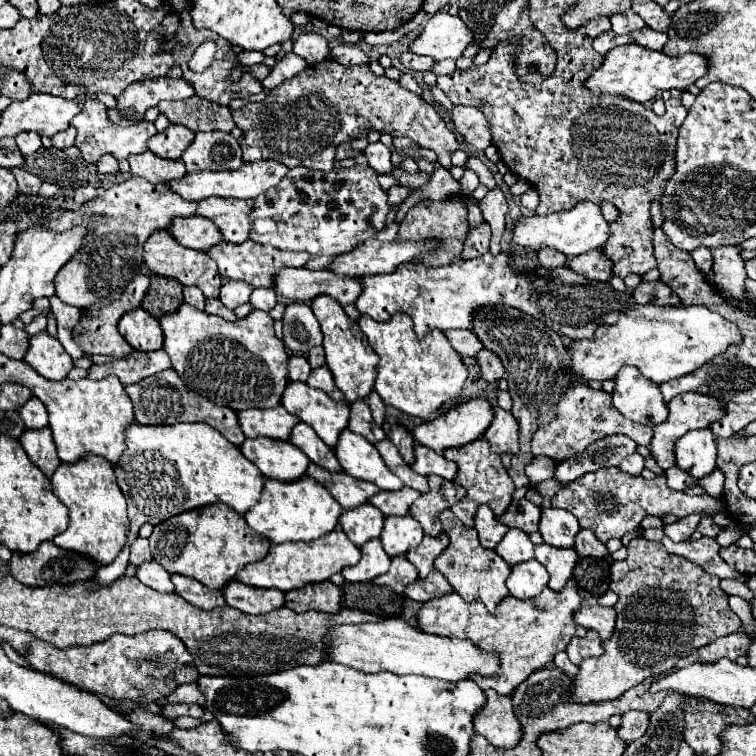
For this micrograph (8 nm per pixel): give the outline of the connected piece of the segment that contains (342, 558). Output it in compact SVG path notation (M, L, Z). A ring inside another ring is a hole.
M334 529L324 537L310 541L310 543L280 543L272 545L268 555L262 561L248 563L236 575L238 581L252 585L252 587L274 587L280 591L298 589L306 583L320 583L326 581L330 575L340 573L348 565L356 565L360 561L360 549L346 537L342 529Z

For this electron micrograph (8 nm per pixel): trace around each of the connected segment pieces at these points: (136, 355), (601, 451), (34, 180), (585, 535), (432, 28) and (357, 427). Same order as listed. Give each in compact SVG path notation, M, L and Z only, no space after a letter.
M132 351L124 359L116 359L104 365L92 365L88 369L88 379L104 379L108 375L116 375L124 385L138 383L162 369L170 369L170 357L166 351Z
M612 435L606 439L598 439L590 447L586 447L582 455L562 461L554 477L566 485L588 471L598 471L600 467L616 467L622 459L626 459L634 451L636 443L626 435Z
M20 167L12 169L12 173L14 173L14 177L18 181L18 187L20 187L22 193L26 193L26 195L36 195L38 193L38 189L42 185L42 179L40 177L36 177L36 175L20 169Z
M580 529L578 535L576 535L576 543L574 543L574 549L578 551L578 555L582 557L606 557L608 555L608 549L604 543L600 543L594 535L594 531L590 529Z
M438 11L410 45L410 51L416 55L428 55L436 61L440 59L458 59L462 51L472 43L474 35L462 23L460 15L450 15L448 11Z
M358 399L354 403L350 403L350 421L348 421L348 429L366 437L370 443L378 443L382 441L386 435L382 431L382 427L378 427L372 419L370 407L366 405L364 399Z

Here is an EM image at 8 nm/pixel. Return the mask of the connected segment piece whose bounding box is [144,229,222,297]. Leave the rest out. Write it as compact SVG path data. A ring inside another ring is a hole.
M168 229L154 231L154 233L150 235L150 239L144 243L144 261L146 261L146 265L150 267L150 271L156 273L156 275L172 277L172 279L180 281L182 285L196 285L196 287L202 289L204 297L218 297L218 291L220 291L220 287L222 287L222 279L220 279L220 275L218 275L218 267L216 267L214 259L210 259L208 253L182 247L182 245L168 233Z

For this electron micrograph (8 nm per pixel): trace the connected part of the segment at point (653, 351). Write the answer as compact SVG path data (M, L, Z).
M632 305L630 309L624 309L616 325L600 325L590 339L566 339L566 347L572 355L570 371L582 381L614 379L620 367L634 365L654 383L684 377L710 363L714 357L724 355L726 347L738 343L742 343L738 327L702 305Z

